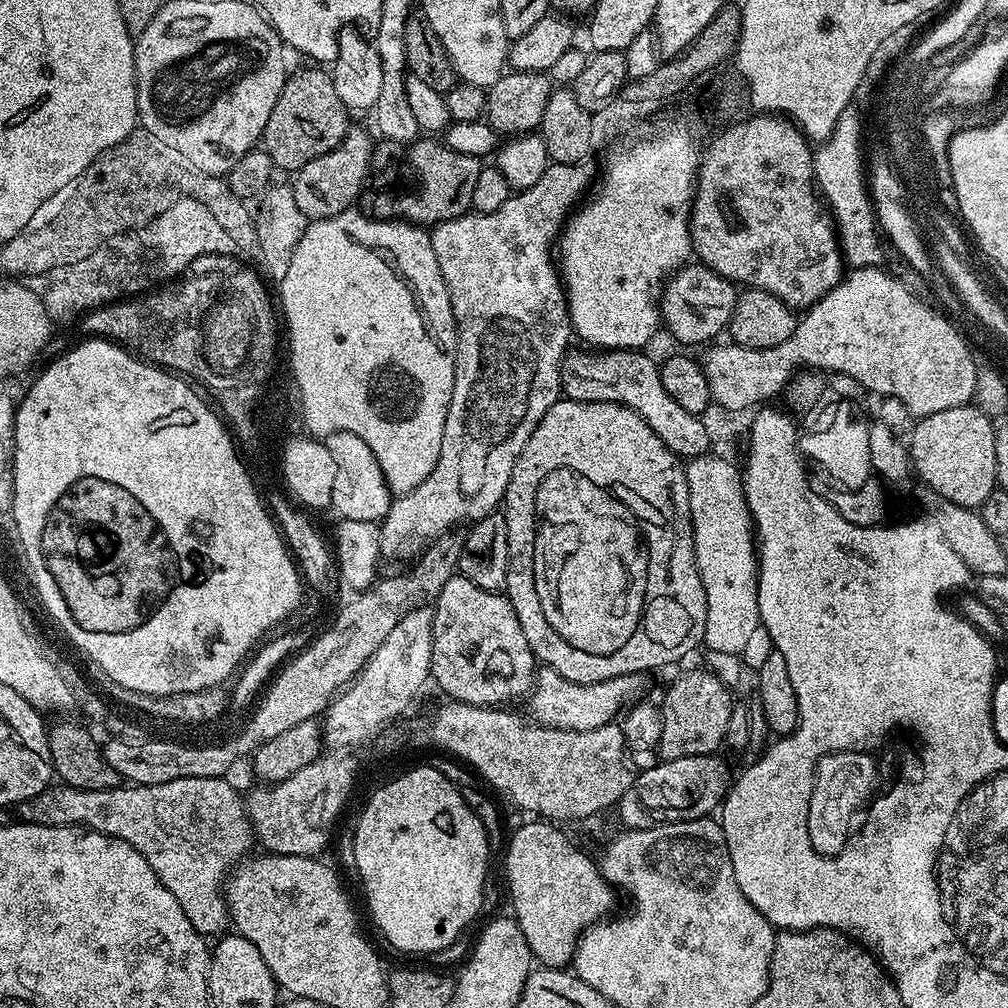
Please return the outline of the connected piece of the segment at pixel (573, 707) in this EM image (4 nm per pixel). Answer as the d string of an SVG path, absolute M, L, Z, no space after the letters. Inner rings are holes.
M541 667L534 677L532 691L526 703L532 711L531 719L537 724L562 730L594 730L598 726L613 723L622 710L639 701L643 697L640 695L644 692L644 680L641 673L635 672L593 684L579 684L562 678L552 668Z

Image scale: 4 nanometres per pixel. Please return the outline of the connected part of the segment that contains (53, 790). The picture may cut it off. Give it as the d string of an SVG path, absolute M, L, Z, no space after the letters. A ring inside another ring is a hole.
M188 777L160 785L121 786L110 790L49 786L33 800L19 805L19 819L29 824L92 828L125 840L150 862L150 870L158 874L162 886L178 898L178 906L190 918L190 926L201 936L212 938L230 924L228 903L222 891L224 882L229 872L251 853L248 851L252 844L254 848L245 801L227 782L221 777Z

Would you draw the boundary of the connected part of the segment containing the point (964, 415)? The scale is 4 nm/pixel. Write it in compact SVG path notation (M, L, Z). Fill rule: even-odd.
M972 404L954 406L950 410L938 410L938 414L919 417L915 421L916 429L912 432L912 444L910 440L910 464L920 475L920 484L936 492L937 497L958 502L958 506L966 506L973 510L979 509L986 498L997 488L996 483L996 459L994 458L994 446L996 445L996 429L993 417Z

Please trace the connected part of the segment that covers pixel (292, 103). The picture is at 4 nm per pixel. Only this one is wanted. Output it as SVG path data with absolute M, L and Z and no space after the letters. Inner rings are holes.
M308 67L312 68L287 77L278 102L274 102L274 110L270 110L262 137L262 151L277 169L285 168L288 174L294 174L306 166L306 162L314 162L314 158L334 150L344 141L350 127L350 111L338 98L331 75L323 67Z

